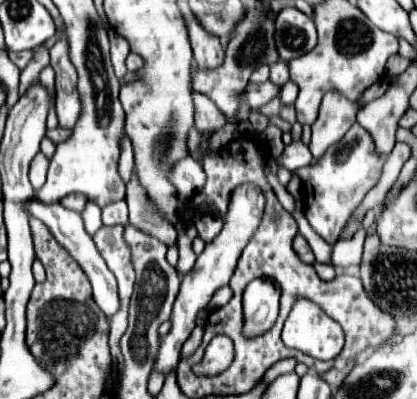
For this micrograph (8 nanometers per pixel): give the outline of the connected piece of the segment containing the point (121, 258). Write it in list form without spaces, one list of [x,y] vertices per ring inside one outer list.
[[[103,226],[95,234],[95,244],[109,270],[117,278],[121,298],[127,302],[135,286],[135,268],[131,260],[131,248],[127,246],[127,242],[123,242],[123,226]]]

